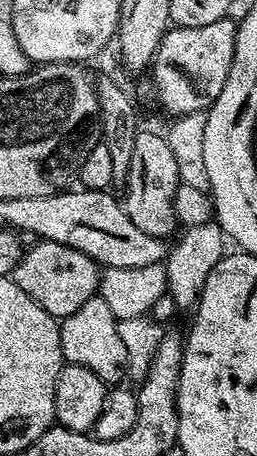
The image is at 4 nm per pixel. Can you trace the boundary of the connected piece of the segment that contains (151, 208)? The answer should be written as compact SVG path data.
M138 130L129 176L123 181L123 206L127 217L131 217L131 221L135 221L139 229L143 229L143 233L168 240L179 227L175 217L175 193L180 182L179 168L175 166L175 156L171 154L168 138L164 134L156 135L153 131Z

